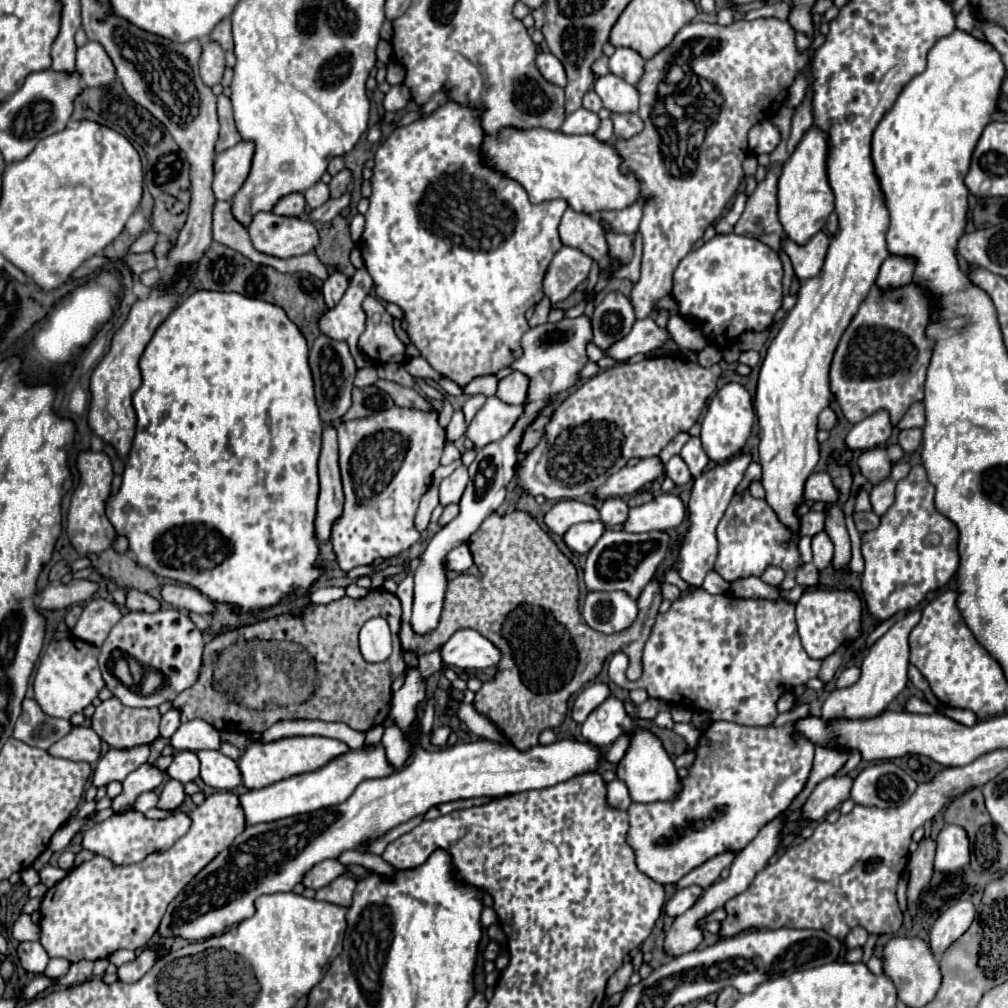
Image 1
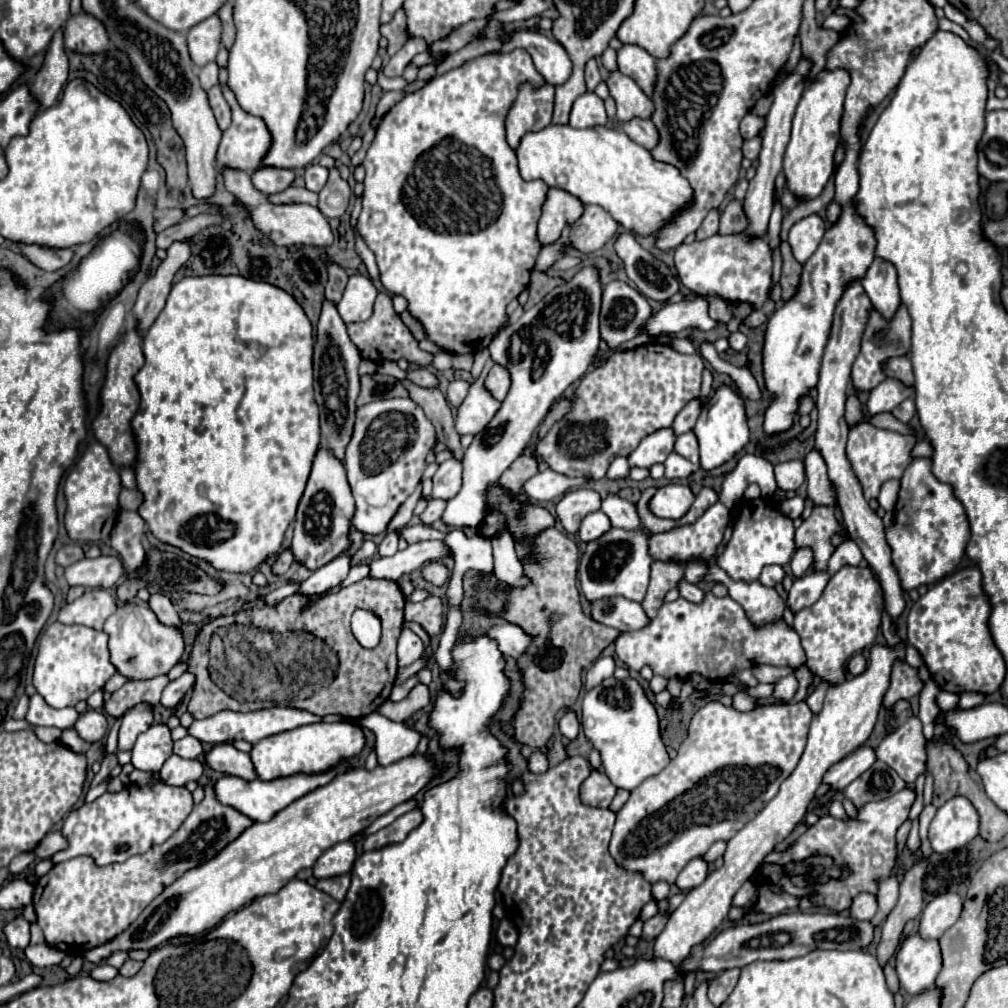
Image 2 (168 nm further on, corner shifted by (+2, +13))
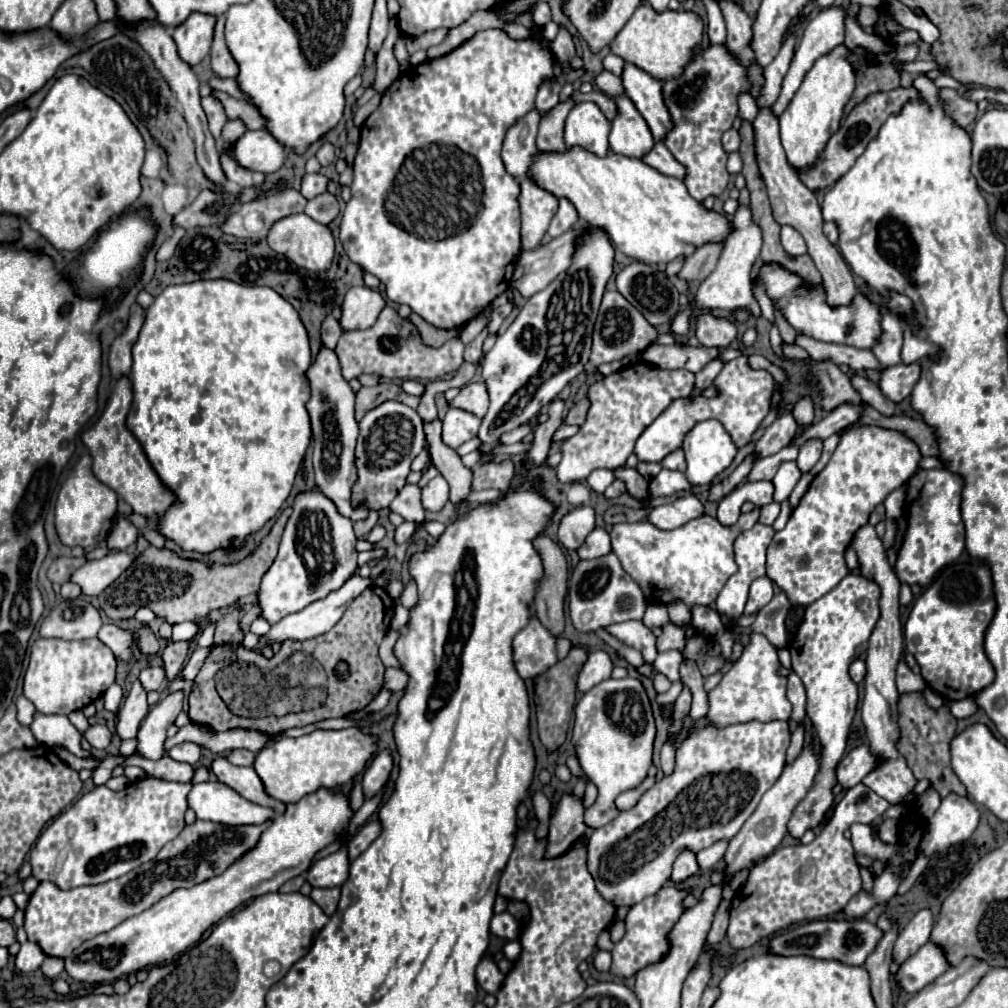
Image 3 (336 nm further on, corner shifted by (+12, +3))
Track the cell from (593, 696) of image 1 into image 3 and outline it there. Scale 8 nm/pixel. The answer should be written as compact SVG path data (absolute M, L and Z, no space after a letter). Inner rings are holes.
M592 651L578 675L578 691L586 693L596 687L600 681L608 679L612 673L612 659L606 651Z

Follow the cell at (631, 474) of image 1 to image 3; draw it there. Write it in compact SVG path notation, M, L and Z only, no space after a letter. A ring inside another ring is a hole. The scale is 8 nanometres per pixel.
M740 355L724 365L724 369L714 379L716 395L714 397L680 397L674 399L654 421L644 429L636 441L636 455L640 461L660 463L668 453L678 449L686 433L700 421L716 419L724 425L726 433L732 437L736 447L744 447L752 441L762 419L772 409L772 375L764 369L752 369L748 365L748 355Z

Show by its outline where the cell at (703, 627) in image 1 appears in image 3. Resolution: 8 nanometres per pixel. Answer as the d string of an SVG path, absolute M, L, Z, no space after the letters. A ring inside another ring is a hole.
M672 623L662 627L662 635L656 641L658 651L668 651L668 649L684 649L686 645L686 627L676 627Z

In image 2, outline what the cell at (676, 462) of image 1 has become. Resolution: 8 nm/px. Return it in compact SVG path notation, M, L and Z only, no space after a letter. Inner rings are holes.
M676 451L668 455L664 465L666 465L666 479L684 479L694 473L694 465L686 457L678 455Z

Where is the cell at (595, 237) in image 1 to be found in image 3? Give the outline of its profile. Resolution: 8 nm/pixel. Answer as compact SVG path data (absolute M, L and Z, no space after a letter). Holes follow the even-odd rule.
M528 175L524 183L520 181L520 213L522 213L522 249L530 251L534 249L540 239L544 237L550 219L554 217L558 209L558 199L536 185L536 181Z

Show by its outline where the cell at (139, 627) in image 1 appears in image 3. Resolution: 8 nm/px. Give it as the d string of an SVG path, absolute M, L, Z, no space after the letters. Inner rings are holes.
M108 623L108 625L102 625L98 631L98 639L104 645L108 645L118 659L122 659L122 661L130 659L130 647L134 645L134 633L122 629L114 623Z

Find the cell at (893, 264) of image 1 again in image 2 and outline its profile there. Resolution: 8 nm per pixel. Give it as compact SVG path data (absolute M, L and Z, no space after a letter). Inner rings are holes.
M876 257L862 279L862 287L868 293L872 305L884 317L892 317L896 313L896 309L900 305L898 273L890 261Z

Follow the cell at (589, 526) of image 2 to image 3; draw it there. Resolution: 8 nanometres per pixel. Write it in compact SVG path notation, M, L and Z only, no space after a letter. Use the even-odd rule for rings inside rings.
M596 527L588 539L584 541L584 545L578 549L580 559L596 559L596 557L604 557L612 551L610 547L610 535L606 533L606 529Z

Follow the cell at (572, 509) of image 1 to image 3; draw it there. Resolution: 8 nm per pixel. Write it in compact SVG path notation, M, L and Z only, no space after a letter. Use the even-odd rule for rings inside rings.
M590 505L570 511L558 527L558 539L566 549L578 549L594 529L594 509Z

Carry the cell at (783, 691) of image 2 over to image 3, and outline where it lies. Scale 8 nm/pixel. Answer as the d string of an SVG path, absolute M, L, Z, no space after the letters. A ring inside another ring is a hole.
M750 635L750 645L744 649L742 657L732 665L724 679L708 691L708 723L720 729L748 721L788 721L792 703L786 697L786 677L782 677L778 669L780 661L776 647L772 647L764 635Z

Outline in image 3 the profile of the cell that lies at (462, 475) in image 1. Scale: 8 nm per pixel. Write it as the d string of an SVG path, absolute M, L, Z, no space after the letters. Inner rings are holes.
M442 475L428 481L426 487L422 487L422 505L426 511L440 511L444 503L448 501L448 483Z

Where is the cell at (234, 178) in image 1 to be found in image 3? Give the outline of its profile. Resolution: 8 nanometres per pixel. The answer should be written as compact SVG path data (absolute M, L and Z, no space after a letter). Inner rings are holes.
M248 131L234 145L236 161L252 171L264 175L278 171L286 161L286 149L272 137L270 131Z

